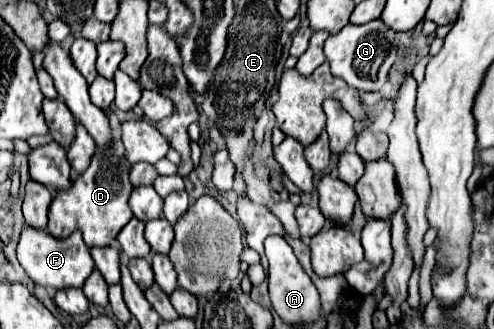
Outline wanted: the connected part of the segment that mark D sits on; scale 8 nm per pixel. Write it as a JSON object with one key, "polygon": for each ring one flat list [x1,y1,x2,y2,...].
{"polygon":[[120,139,112,145,110,151,96,151,90,167,74,179,74,185,66,191,56,193,50,205,48,233,56,239,66,239,74,231,80,231,88,247,108,247,120,233,120,229,132,219,128,207,128,197,132,193,132,183,128,179,130,165,122,161,122,143]]}

